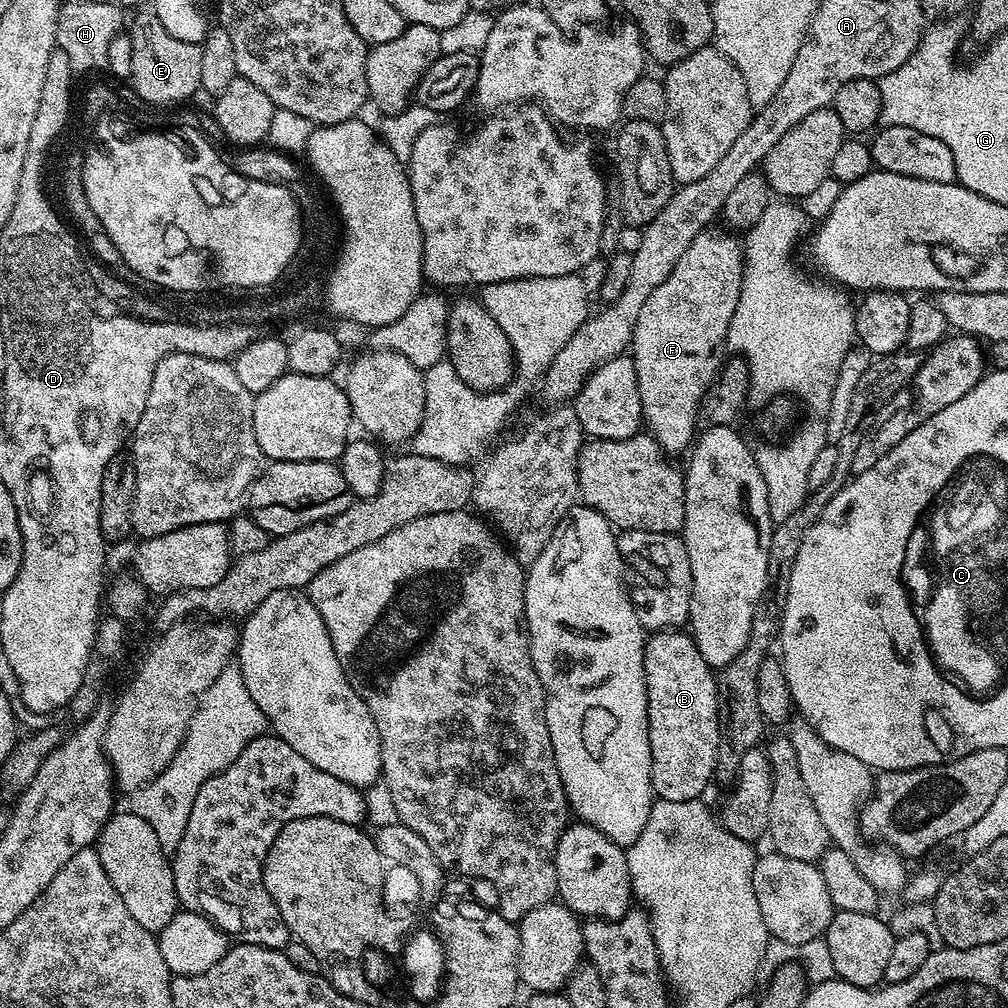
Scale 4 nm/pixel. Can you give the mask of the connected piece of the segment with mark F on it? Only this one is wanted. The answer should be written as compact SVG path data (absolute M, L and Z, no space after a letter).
M705 230L690 242L686 254L678 258L670 278L646 298L638 322L634 326L630 355L638 374L638 394L644 411L643 423L647 431L658 441L665 453L687 453L693 447L697 435L696 416L701 415L704 396L712 387L722 368L728 342L730 318L738 306L744 277L744 249L735 235Z

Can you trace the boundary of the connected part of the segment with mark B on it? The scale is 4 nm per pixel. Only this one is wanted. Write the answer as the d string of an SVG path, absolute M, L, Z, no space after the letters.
M669 630L654 632L644 642L644 677L648 687L648 737L650 738L650 754L652 755L652 791L659 799L670 802L686 802L701 799L705 794L704 787L714 780L716 757L722 743L722 721L720 719L720 698L718 695L718 680L714 669L698 654L698 646L692 641L691 635L684 630Z

